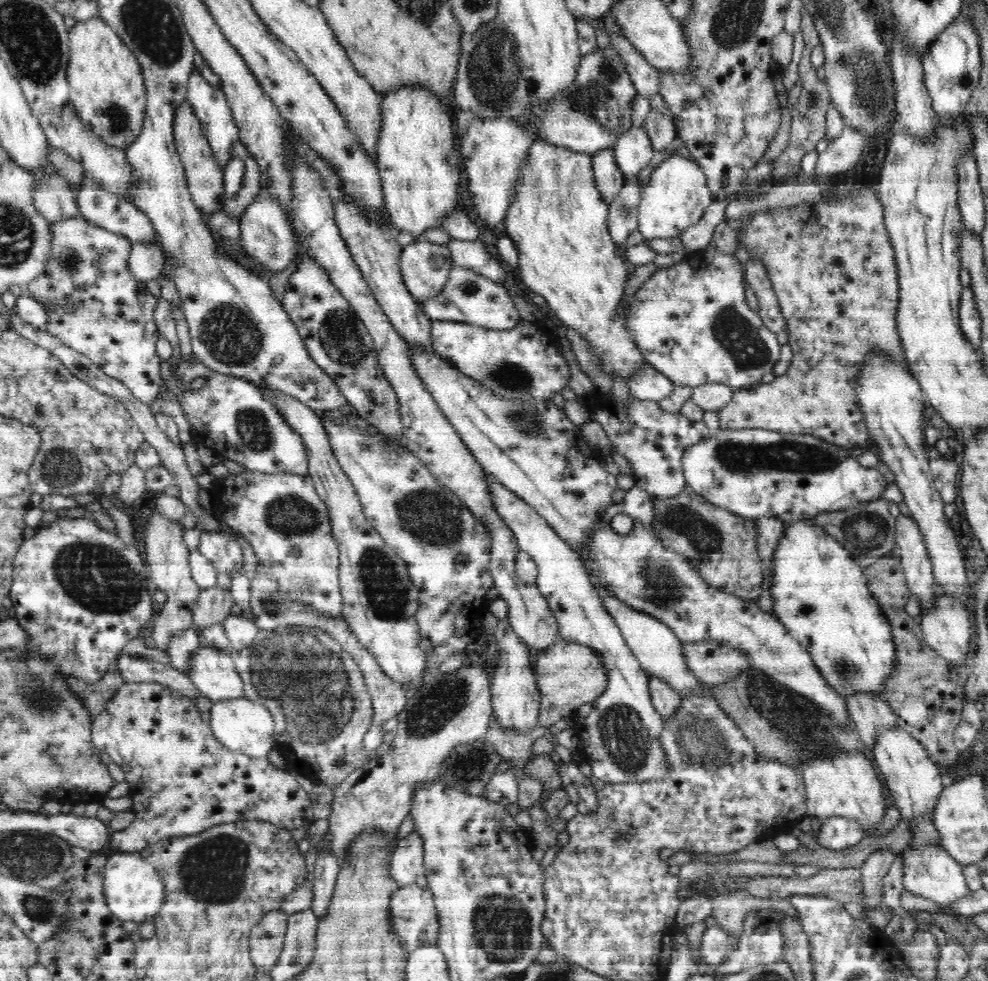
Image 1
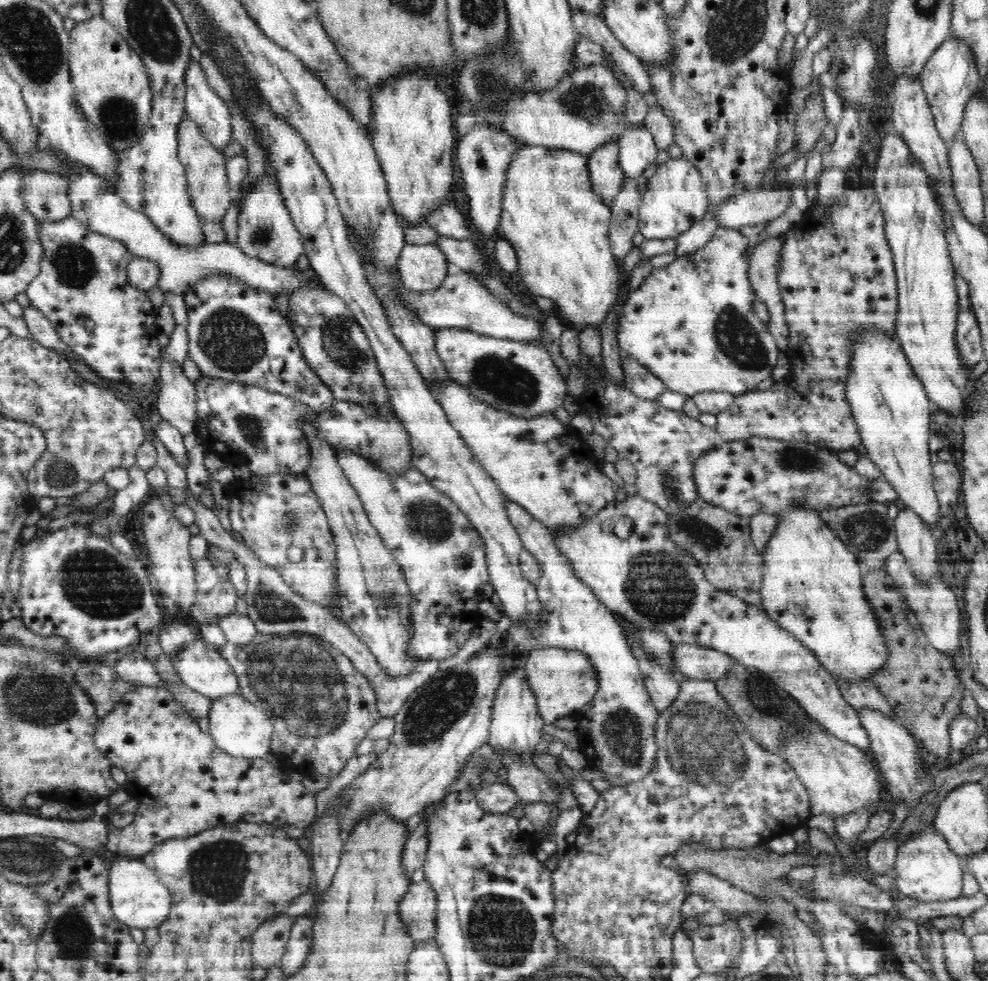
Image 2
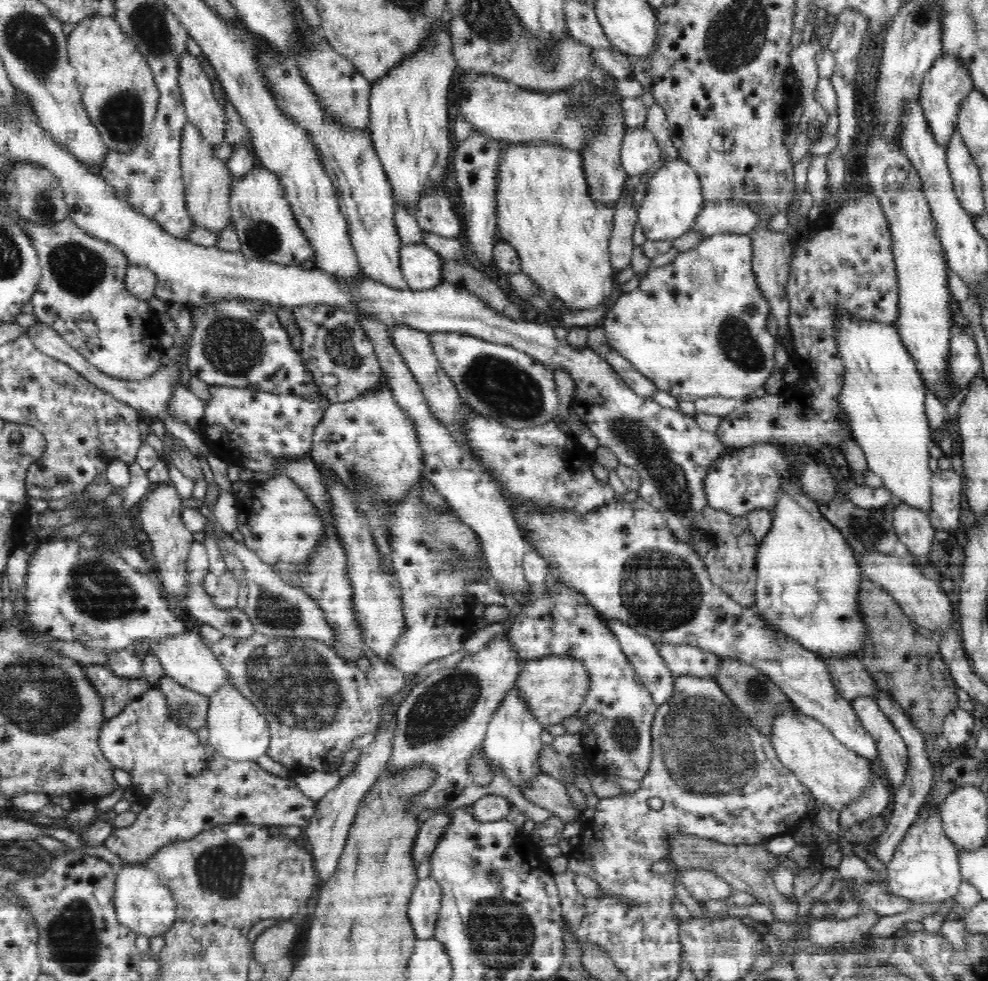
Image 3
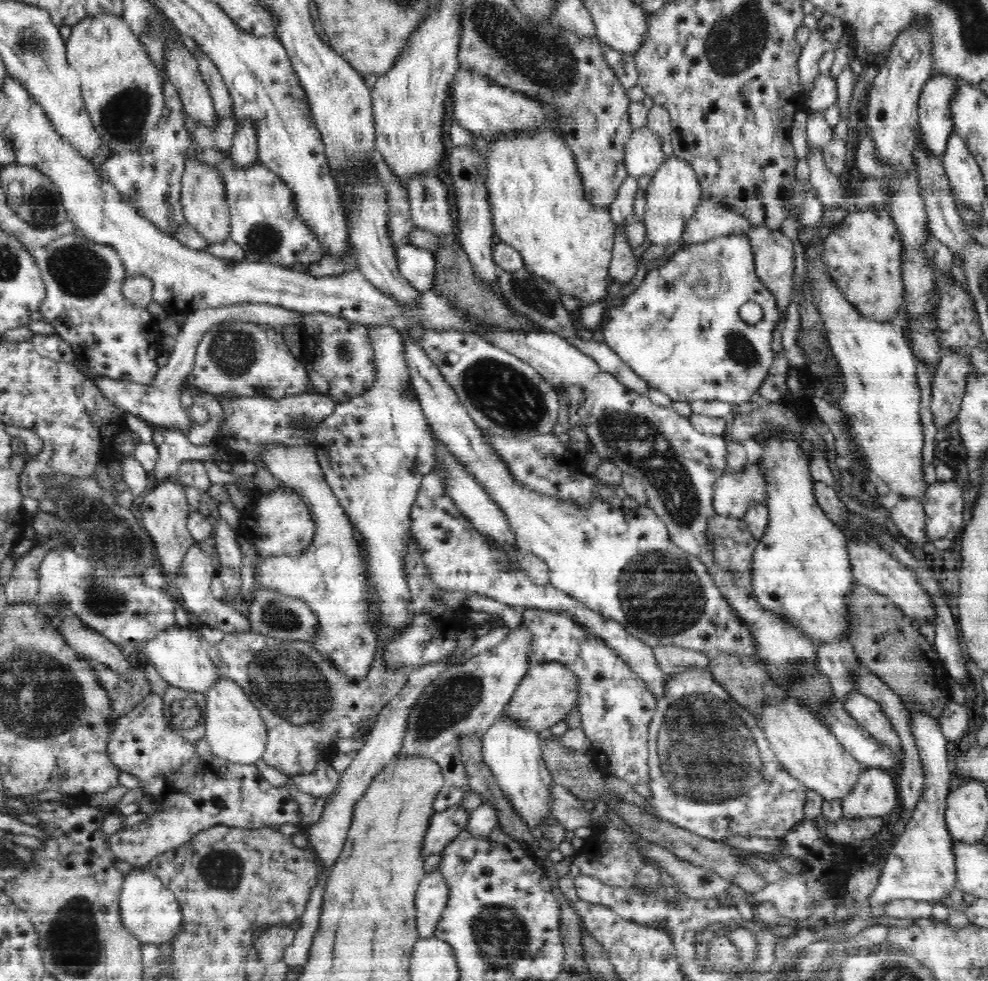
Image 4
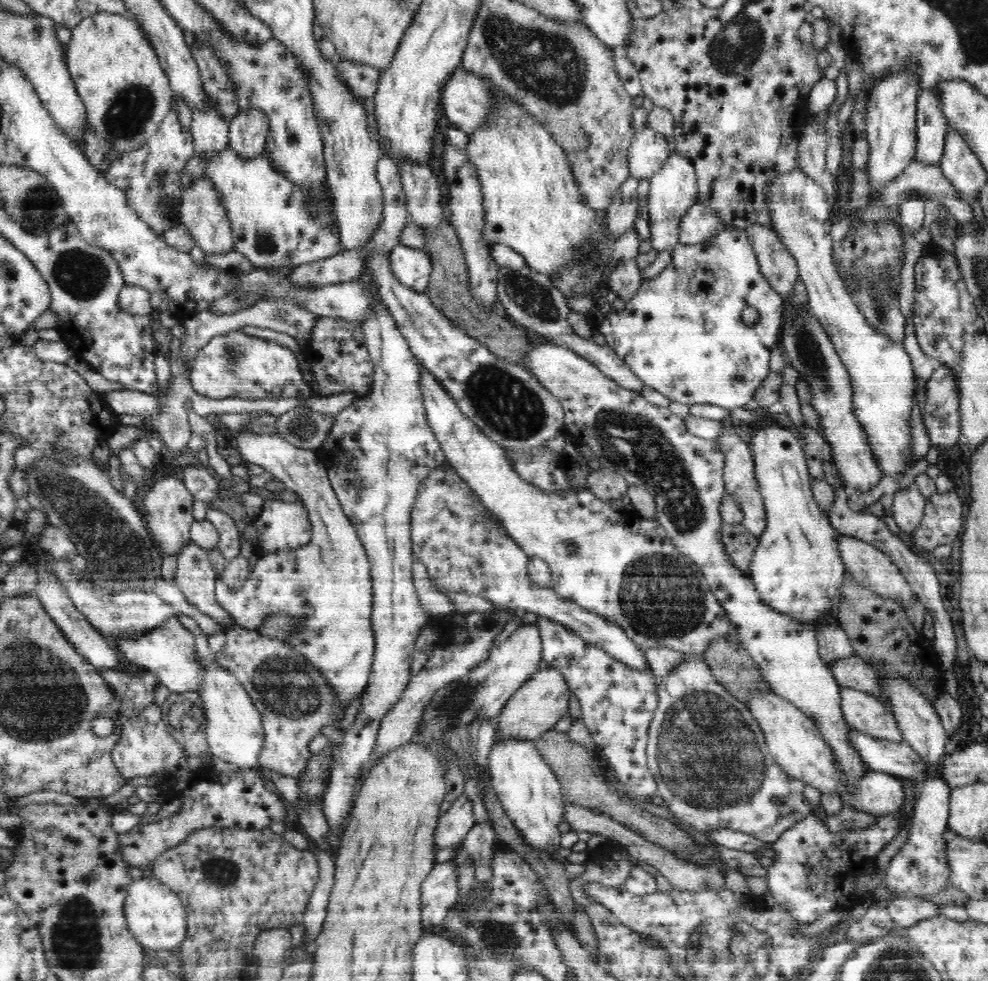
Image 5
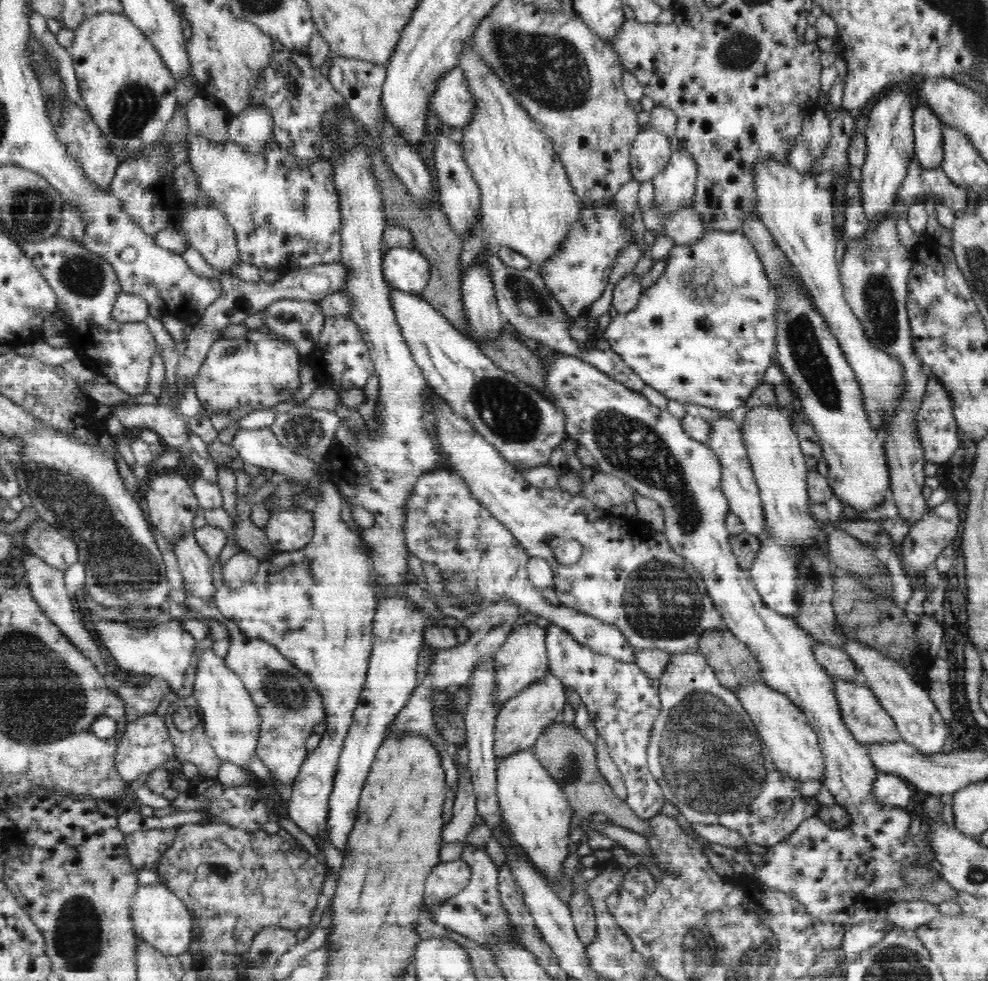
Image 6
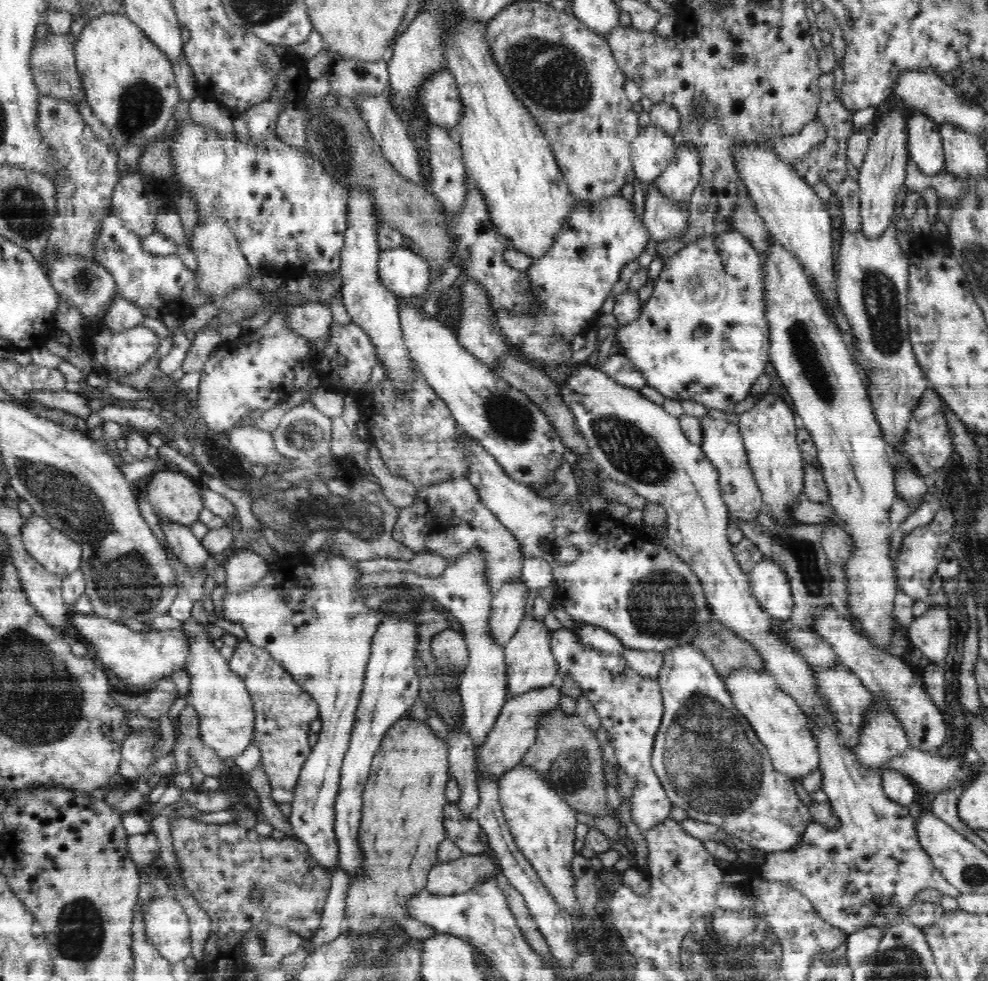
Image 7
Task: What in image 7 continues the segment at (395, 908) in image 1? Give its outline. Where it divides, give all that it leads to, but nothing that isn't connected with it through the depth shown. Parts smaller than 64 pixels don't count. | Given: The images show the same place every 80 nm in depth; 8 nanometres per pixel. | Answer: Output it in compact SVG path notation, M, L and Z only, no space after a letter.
M485 853L479 855L463 854L458 860L446 864L438 863L428 873L425 889L430 894L450 896L468 892L480 882L486 882L496 874L493 858Z

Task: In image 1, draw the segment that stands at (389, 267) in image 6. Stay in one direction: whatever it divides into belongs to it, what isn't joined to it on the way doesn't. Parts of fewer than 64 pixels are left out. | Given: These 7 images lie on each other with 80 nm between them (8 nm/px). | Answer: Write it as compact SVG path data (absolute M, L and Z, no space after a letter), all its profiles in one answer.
M405 240L400 270L408 292L417 302L436 296L448 282L452 267L452 257L446 245Z

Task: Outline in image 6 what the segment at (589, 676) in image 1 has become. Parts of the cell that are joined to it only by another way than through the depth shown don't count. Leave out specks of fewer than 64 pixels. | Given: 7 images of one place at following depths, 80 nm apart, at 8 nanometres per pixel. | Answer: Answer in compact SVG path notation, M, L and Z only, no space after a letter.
M554 675L545 676L545 679L530 684L522 692L509 698L500 707L496 718L493 748L496 762L515 752L532 749L538 737L544 733L544 728L547 728L545 725L552 724L562 716L566 700L565 686Z

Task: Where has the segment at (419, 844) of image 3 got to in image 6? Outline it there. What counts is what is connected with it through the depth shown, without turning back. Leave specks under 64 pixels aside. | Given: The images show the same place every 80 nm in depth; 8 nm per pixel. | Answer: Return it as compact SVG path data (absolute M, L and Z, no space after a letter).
M459 772L458 785L455 800L452 805L452 818L444 823L442 828L442 842L464 843L466 836L475 829L474 823L477 815L476 795L473 782L470 782L469 772Z

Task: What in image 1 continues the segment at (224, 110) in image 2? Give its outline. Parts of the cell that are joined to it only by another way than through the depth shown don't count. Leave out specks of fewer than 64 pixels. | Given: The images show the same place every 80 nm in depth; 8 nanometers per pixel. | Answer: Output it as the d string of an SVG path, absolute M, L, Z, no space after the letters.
M193 69L189 73L187 98L190 108L193 109L193 115L200 120L204 137L212 148L216 161L221 162L221 166L225 166L231 160L230 150L234 142L239 139L239 131L234 123L232 112L226 96L221 87L210 84L198 71Z

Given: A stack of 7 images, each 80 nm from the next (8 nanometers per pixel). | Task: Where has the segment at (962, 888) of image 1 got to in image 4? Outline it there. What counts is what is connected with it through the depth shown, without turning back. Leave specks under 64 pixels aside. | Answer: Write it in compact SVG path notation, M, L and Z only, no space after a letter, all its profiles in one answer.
M905 703L906 712L909 712L910 733L916 739L920 762L924 765L924 792L921 793L904 832L893 843L882 864L879 883L869 898L874 919L885 915L884 905L891 900L912 899L934 903L959 887L956 881L955 855L952 851L953 839L945 821L947 798L951 793L950 764L946 762L948 742L942 728L938 728L936 718L924 713L923 705Z

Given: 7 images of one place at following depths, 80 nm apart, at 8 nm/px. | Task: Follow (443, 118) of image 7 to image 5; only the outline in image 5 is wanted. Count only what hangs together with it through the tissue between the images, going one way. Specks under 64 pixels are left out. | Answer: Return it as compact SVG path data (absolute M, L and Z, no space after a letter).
M460 66L441 86L442 110L452 124L468 134L482 128L492 116L490 94L485 90L481 76L469 73Z

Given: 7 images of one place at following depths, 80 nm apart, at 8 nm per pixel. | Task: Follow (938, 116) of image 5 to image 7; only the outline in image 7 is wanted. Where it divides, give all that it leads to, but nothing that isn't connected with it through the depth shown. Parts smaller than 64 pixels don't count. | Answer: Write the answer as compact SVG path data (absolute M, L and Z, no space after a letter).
M924 115L912 116L906 124L909 158L921 172L929 176L945 171L940 128L940 125Z

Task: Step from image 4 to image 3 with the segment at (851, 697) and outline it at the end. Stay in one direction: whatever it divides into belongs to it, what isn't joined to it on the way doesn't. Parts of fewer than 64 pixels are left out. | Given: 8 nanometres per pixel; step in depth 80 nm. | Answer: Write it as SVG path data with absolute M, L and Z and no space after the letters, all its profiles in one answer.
M858 696L852 700L853 711L861 725L872 735L880 749L880 763L878 769L884 774L892 790L898 790L904 784L906 770L908 770L908 745L896 731L892 722L879 707L878 702L866 696Z

